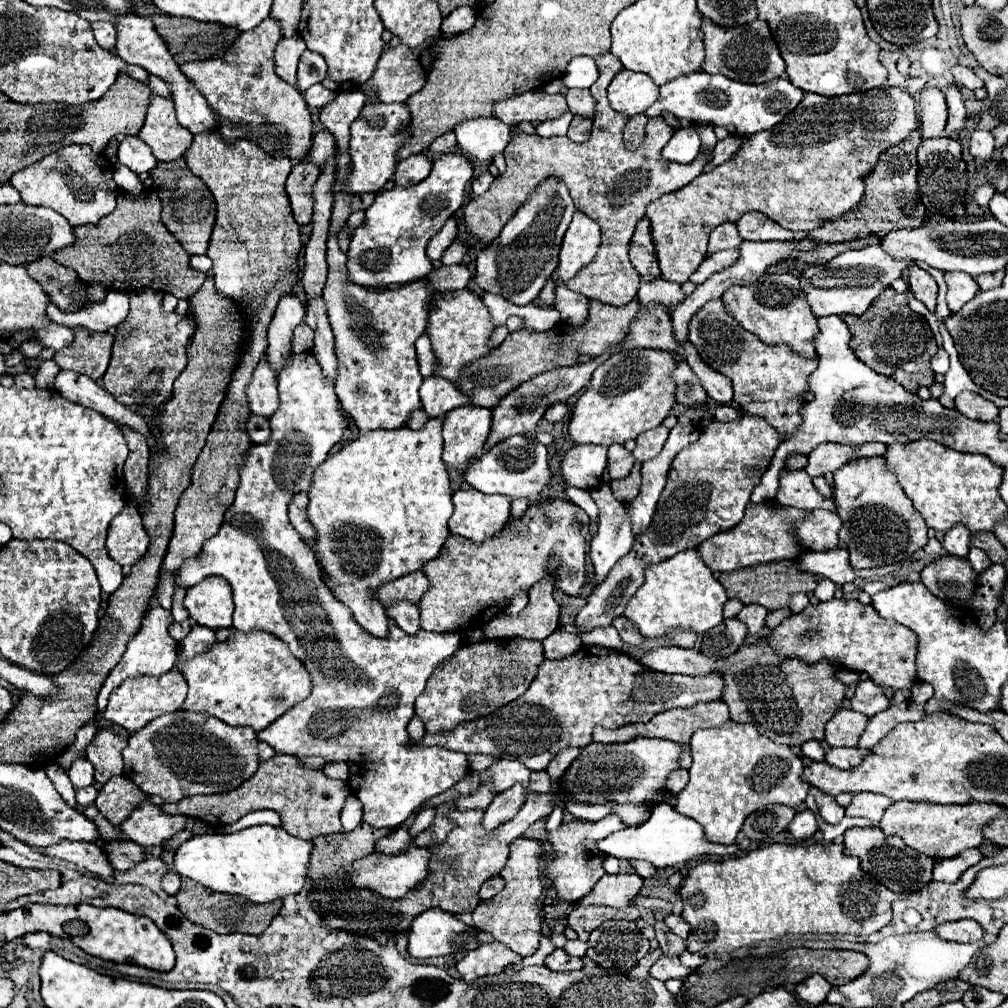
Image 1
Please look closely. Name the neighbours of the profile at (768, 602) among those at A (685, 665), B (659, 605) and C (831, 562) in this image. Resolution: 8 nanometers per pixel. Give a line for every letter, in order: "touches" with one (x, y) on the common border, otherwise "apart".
A: apart
B: touches (722, 585)
C: touches (807, 571)

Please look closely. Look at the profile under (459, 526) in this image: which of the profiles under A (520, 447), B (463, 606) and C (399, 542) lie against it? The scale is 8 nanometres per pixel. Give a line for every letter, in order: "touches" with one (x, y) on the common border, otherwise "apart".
A: touches (480, 491)
B: touches (484, 539)
C: touches (451, 514)

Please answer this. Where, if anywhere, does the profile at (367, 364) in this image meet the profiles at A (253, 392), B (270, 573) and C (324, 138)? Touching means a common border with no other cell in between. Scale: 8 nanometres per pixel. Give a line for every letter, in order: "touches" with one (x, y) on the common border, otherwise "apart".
A: apart
B: touches (338, 401)
C: touches (333, 137)

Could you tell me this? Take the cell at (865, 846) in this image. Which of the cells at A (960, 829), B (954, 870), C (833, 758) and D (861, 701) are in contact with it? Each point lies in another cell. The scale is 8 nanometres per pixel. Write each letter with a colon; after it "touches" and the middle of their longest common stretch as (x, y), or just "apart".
A: touches (906, 843)
B: touches (932, 870)
C: apart
D: apart

